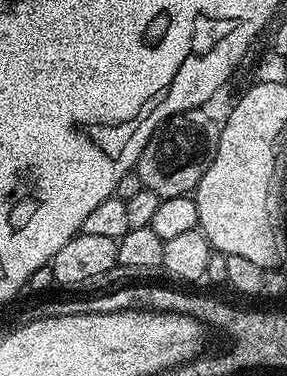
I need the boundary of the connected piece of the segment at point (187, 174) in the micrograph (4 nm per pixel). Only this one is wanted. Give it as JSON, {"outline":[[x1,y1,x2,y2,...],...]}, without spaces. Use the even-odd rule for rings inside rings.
{"outline":[[197,108,167,118,150,136,134,167,134,173,142,180,145,190,154,192,160,199,191,195,195,191,206,168,210,168,214,160,220,139,221,123,215,122,206,111]]}

